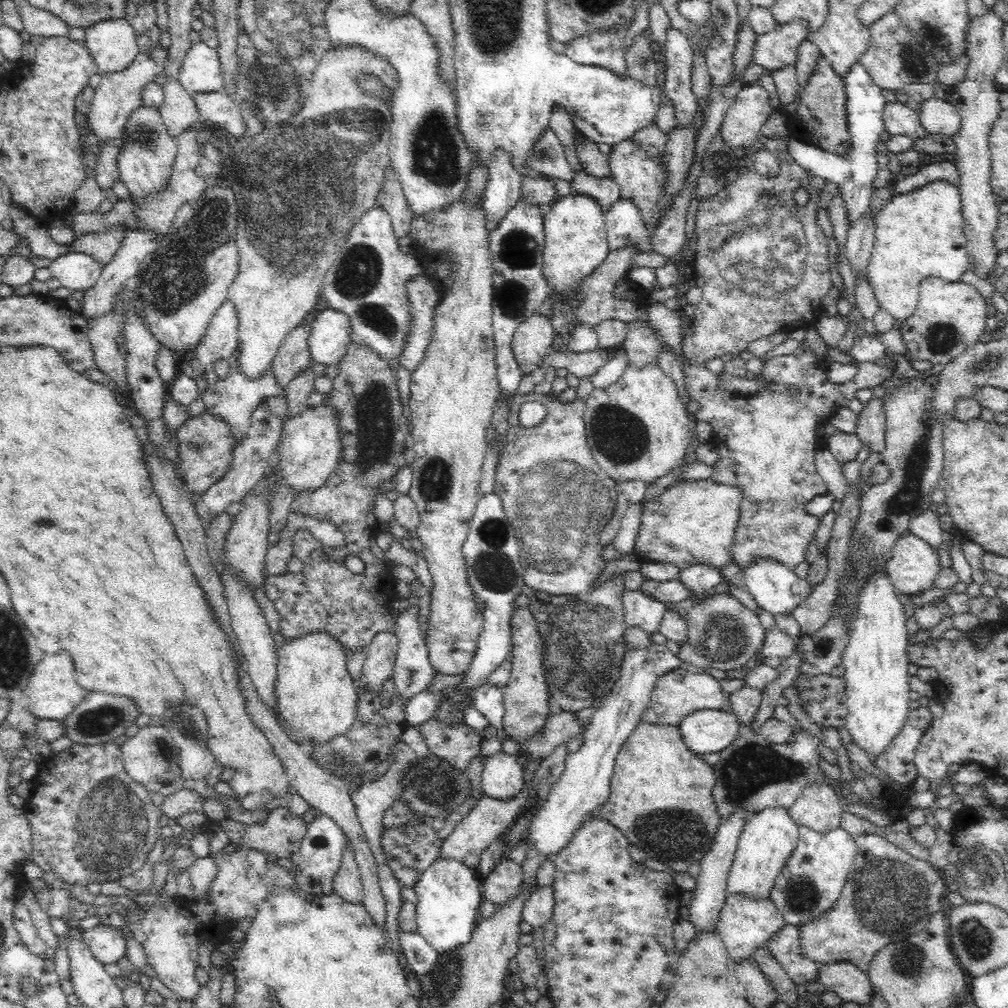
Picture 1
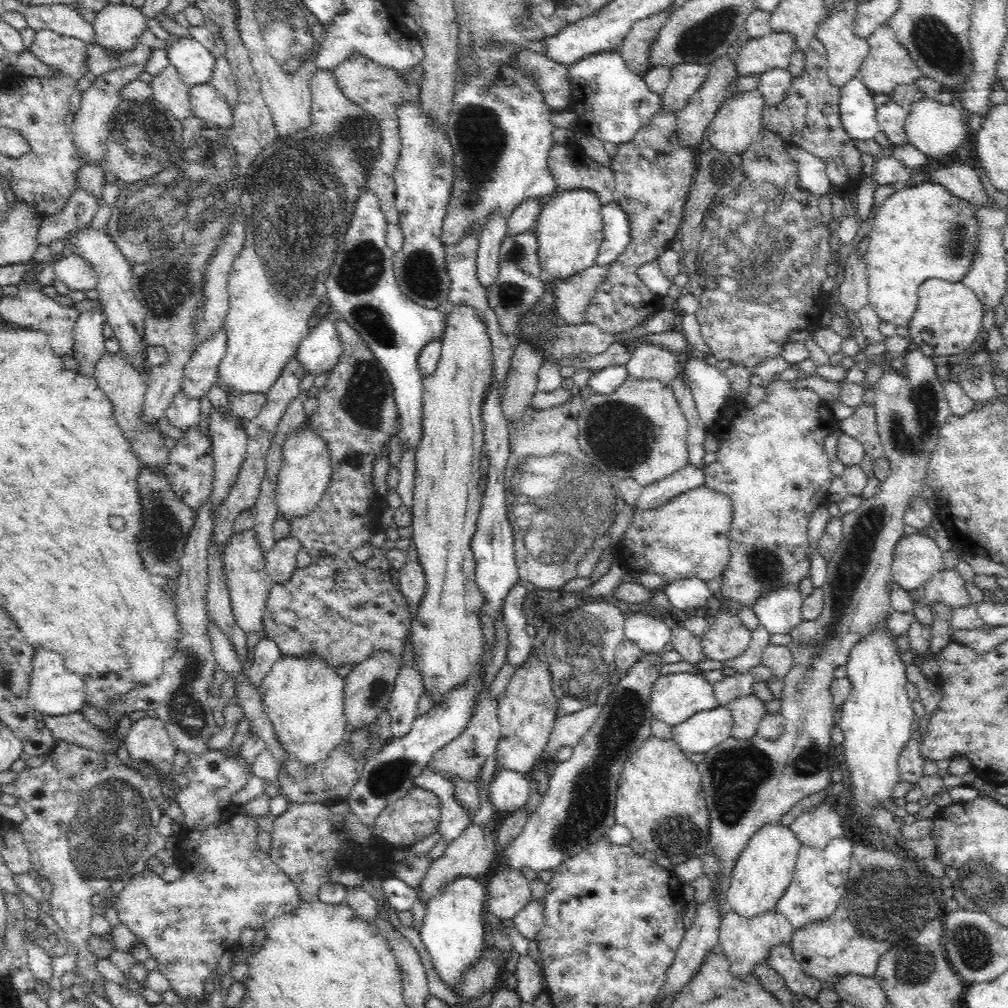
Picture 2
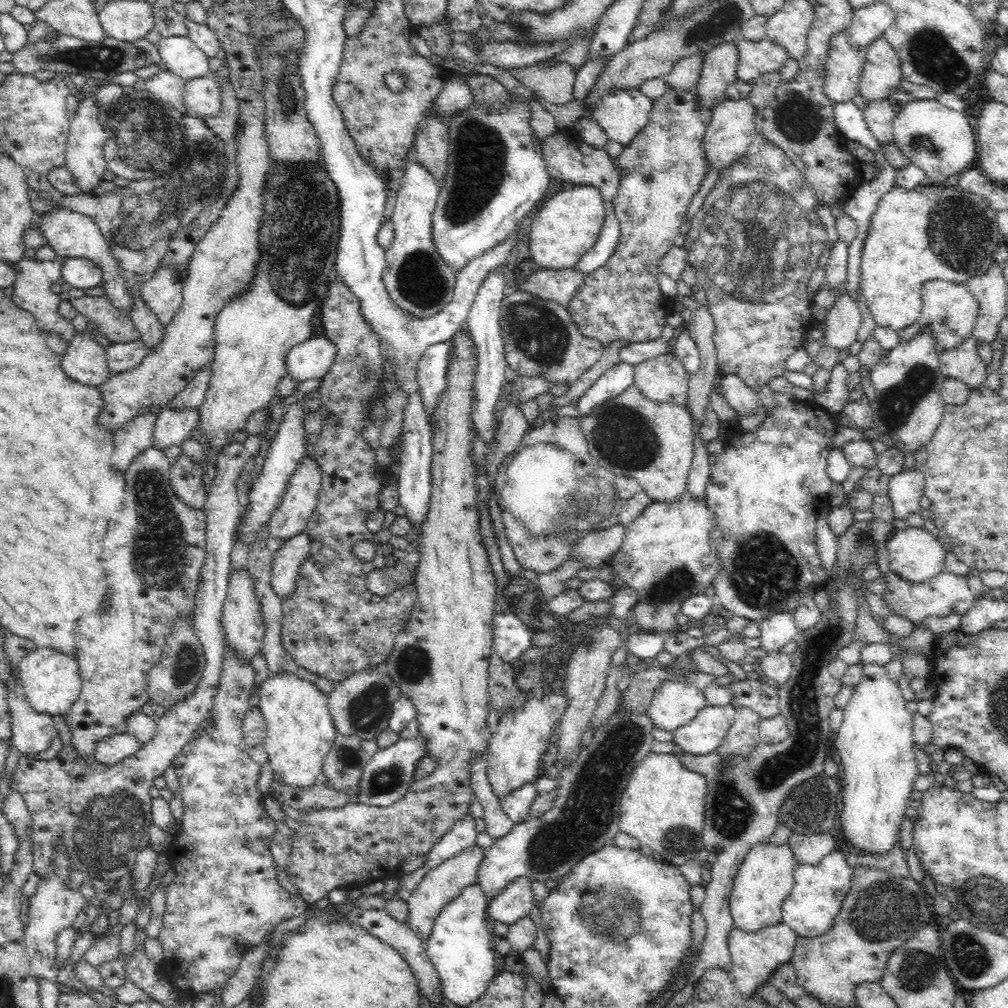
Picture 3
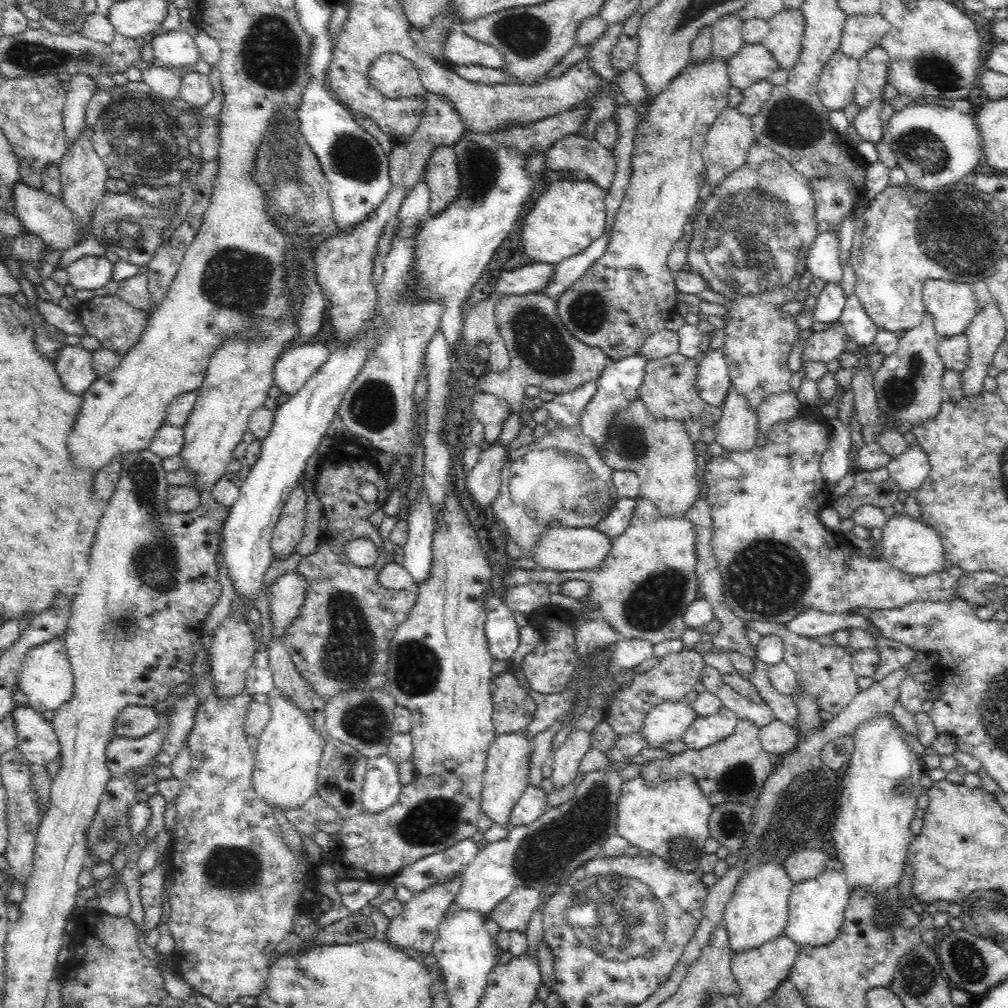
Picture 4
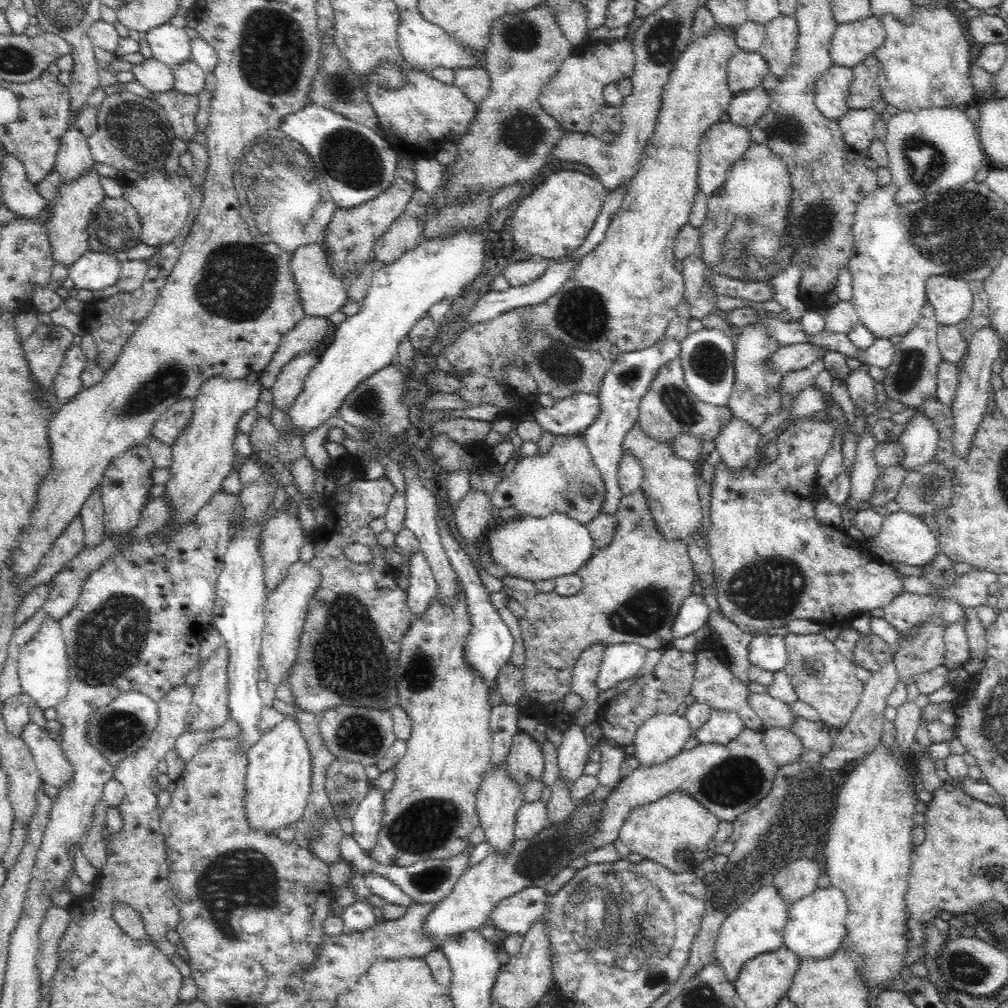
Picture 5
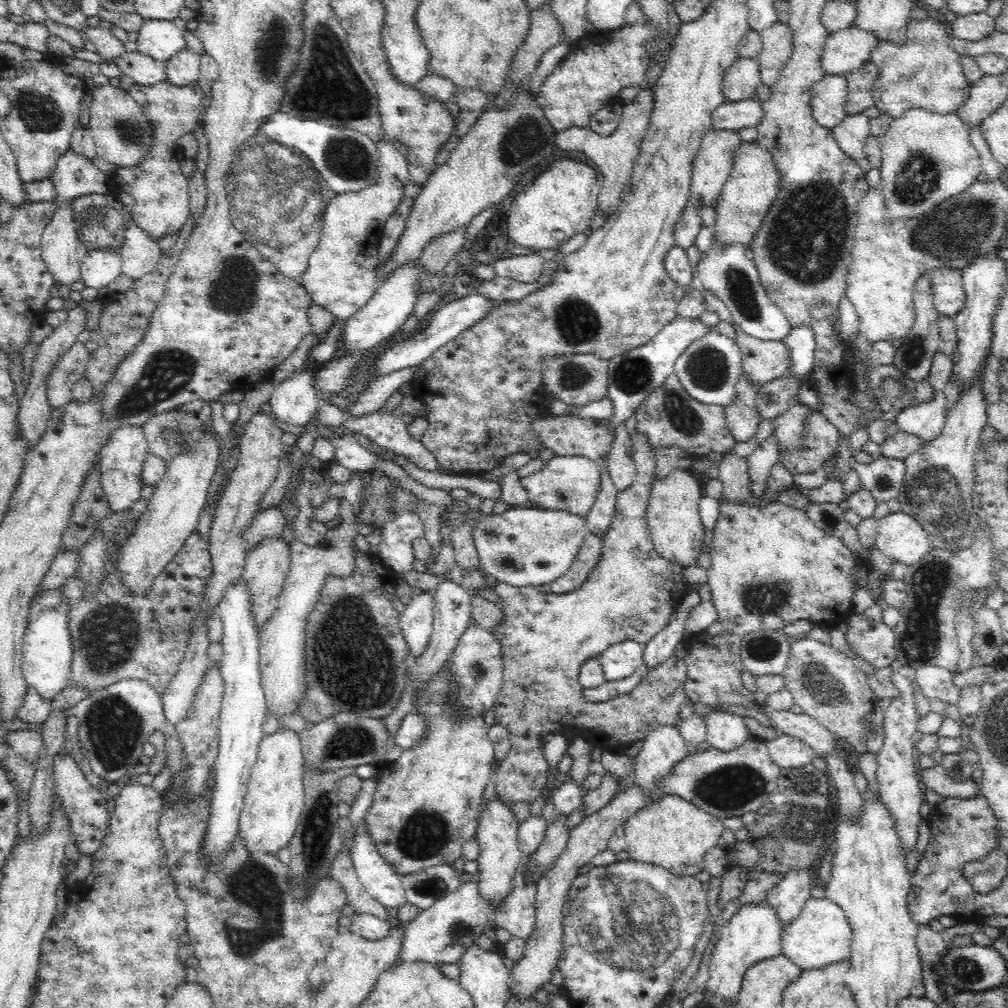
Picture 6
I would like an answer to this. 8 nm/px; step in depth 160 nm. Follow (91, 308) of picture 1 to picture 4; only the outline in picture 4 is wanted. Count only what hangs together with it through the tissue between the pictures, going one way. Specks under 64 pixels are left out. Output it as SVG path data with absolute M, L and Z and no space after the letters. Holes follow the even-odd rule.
M66 345L55 362L56 373L63 388L75 396L81 396L97 380L92 371L91 352L79 345Z

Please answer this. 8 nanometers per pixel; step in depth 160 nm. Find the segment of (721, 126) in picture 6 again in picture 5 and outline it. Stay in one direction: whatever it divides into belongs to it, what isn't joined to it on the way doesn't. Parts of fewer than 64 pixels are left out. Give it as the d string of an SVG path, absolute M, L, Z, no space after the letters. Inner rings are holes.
M762 85L733 96L723 117L728 123L750 128L769 107L770 94Z

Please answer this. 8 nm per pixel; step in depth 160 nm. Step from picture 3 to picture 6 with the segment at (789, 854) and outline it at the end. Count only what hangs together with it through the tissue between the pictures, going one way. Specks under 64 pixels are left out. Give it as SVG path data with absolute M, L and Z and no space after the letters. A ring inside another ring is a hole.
M766 900L756 904L742 904L720 930L721 934L711 952L709 976L705 988L709 993L738 1005L745 972L752 965L781 954L783 930L780 928L779 916Z

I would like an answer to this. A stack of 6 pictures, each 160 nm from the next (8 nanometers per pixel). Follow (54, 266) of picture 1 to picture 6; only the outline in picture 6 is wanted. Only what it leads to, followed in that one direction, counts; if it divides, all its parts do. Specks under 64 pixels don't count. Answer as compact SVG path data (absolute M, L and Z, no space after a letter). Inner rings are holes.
M97 249L88 252L84 261L80 264L81 280L86 283L86 287L99 289L107 286L121 274L121 255L118 250Z

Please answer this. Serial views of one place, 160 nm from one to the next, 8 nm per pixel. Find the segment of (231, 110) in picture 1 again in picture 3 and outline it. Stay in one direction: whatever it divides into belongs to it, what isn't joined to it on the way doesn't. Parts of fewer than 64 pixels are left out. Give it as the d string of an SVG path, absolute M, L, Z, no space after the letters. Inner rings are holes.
M213 75L185 81L183 99L188 112L198 116L216 116L220 112L221 87Z

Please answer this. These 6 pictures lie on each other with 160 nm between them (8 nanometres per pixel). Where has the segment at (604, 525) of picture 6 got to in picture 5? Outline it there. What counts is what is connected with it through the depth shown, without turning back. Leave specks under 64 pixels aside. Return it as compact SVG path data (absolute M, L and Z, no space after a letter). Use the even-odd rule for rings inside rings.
M664 336L648 348L618 355L605 372L598 395L600 412L596 420L593 420L593 423L585 430L585 443L604 485L604 500L600 513L614 515L617 512L620 499L625 495L617 479L620 456L624 453L621 446L625 434L636 424L639 405L656 379L656 373L664 364L678 359L681 355L681 342L682 340Z

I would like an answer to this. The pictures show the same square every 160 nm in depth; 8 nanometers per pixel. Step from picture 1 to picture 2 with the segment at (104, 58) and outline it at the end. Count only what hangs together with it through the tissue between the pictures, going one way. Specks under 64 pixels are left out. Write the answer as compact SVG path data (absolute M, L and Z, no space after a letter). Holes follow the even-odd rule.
M108 3L93 21L94 42L108 51L132 51L149 19L132 4Z

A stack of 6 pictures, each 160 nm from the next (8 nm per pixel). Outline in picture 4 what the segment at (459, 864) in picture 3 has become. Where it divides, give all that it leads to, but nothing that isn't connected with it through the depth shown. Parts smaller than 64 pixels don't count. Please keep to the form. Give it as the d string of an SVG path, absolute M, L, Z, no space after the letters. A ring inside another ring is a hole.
M460 875L450 878L448 881L437 882L432 888L412 895L412 898L406 904L403 904L403 911L398 916L389 919L385 933L392 948L398 950L414 948L414 950L420 950L420 952L433 952L433 946L439 933L440 921L444 917L444 912L454 902L459 888Z

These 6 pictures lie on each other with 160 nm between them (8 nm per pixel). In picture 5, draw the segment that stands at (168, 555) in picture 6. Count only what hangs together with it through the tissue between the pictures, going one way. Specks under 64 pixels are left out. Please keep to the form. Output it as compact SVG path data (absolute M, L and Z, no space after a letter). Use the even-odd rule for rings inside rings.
M249 373L243 378L209 377L204 382L193 404L189 425L180 433L172 447L169 477L162 496L170 501L171 516L153 534L154 537L171 537L174 530L194 520L197 512L221 490L222 481L232 470L238 452L233 447L236 426L243 414L253 410L263 389L259 375Z

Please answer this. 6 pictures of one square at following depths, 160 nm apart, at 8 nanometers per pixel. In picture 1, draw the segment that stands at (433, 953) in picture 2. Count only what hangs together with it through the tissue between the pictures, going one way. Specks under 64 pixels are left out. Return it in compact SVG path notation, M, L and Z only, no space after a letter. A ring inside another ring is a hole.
M440 856L417 879L413 886L418 898L416 930L436 950L438 956L460 948L472 938L481 903L484 902L481 885L481 878L476 871L468 869L463 862Z

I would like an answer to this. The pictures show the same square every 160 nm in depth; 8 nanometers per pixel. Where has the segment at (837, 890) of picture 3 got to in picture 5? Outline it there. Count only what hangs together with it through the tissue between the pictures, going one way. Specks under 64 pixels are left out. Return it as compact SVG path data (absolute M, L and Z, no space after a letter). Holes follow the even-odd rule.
M835 885L823 889L817 887L808 896L801 897L789 905L787 923L783 930L783 944L790 952L796 953L799 960L820 960L823 957L831 957L847 936L848 913L844 893L839 888Z

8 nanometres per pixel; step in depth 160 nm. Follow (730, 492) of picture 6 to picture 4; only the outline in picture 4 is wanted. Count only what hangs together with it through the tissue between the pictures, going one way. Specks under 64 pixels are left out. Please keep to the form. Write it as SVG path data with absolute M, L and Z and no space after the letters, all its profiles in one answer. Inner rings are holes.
M730 389L721 407L721 419L713 426L715 441L724 451L746 452L756 446L757 416L735 389Z

